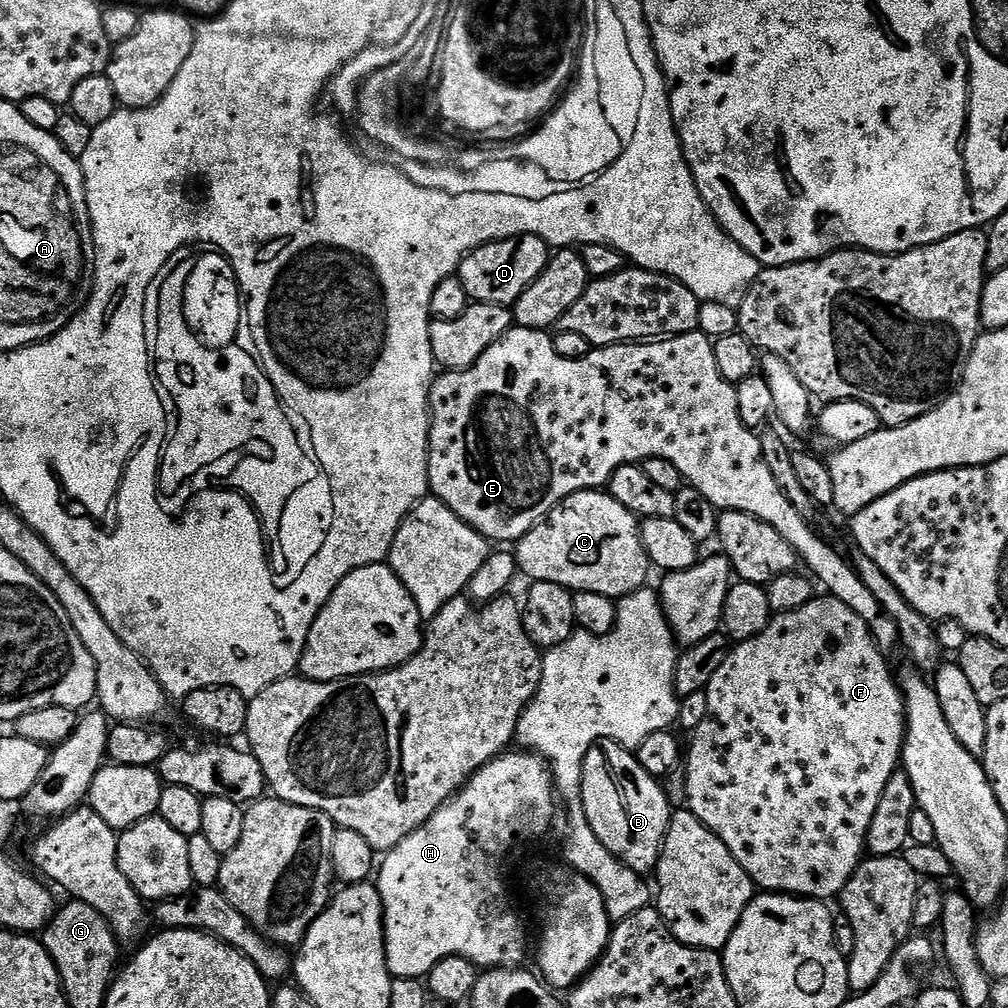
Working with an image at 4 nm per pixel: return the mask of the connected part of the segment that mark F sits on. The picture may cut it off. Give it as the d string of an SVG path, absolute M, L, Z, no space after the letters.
M820 594L810 602L806 602L806 606L802 606L798 610L790 610L789 612L773 615L772 621L766 626L766 630L762 630L762 634L758 634L754 638L739 641L733 647L732 651L729 652L726 662L722 662L722 666L718 669L718 674L714 674L714 678L710 678L706 689L708 693L709 715L702 722L702 726L698 726L695 732L691 733L690 740L692 740L692 745L689 748L687 745L686 748L686 775L688 781L683 789L686 795L688 795L686 808L687 811L693 812L714 835L722 838L722 842L726 842L726 850L730 850L730 854L734 854L738 866L742 866L742 870L746 870L746 874L752 876L752 883L756 885L757 889L763 890L768 894L787 894L790 896L802 896L805 900L828 902L831 901L831 896L832 899L839 897L840 891L846 886L846 882L854 874L854 870L860 865L860 861L865 859L870 822L878 810L878 802L882 802L882 794L886 790L890 778L901 767L904 755L904 730L906 727L904 694L900 690L897 677L894 675L894 672L892 676L892 672L888 669L888 664L884 660L887 660L885 653L881 652L880 647L874 642L874 638L870 634L866 622L862 622L862 618L858 618L858 614L854 614L854 610L850 610L850 606L846 606L846 602L838 602L838 598L827 594Z

